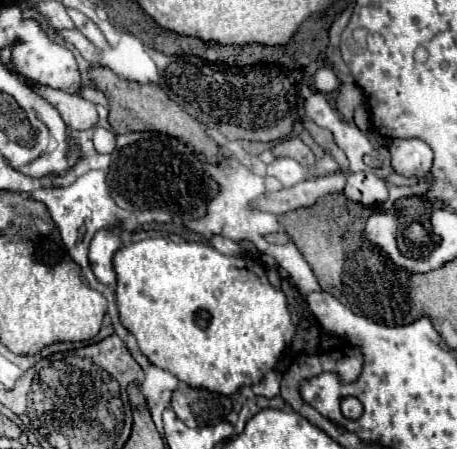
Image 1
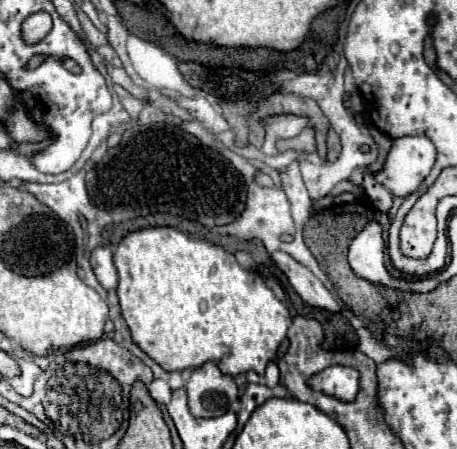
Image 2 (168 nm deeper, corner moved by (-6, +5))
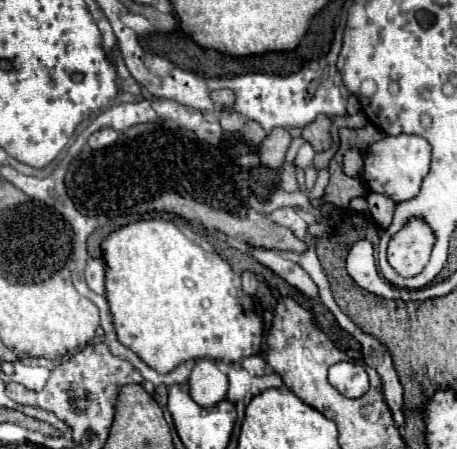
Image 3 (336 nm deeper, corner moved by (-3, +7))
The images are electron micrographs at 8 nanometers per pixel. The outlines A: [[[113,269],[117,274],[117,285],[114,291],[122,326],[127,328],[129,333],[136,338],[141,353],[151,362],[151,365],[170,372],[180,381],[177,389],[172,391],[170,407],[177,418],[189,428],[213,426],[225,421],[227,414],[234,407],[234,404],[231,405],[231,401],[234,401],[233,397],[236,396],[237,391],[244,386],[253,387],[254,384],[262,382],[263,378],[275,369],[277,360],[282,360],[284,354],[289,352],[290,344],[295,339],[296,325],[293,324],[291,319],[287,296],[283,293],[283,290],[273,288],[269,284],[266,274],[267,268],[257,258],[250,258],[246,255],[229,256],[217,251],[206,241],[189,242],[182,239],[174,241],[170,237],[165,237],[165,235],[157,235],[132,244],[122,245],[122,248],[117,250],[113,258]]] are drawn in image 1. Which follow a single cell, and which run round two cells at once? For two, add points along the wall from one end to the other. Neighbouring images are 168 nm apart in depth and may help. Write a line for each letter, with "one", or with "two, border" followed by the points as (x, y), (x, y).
A: two, border (180, 381), (184, 381), (193, 387), (209, 389), (232, 398)

